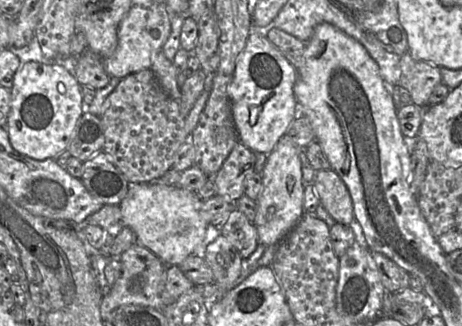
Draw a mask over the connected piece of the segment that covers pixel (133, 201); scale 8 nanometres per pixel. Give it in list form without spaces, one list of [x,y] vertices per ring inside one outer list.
[[[157,182],[129,183],[128,192],[119,204],[121,224],[135,233],[136,244],[147,248],[166,266],[178,266],[190,255],[204,258],[207,245],[216,237],[209,234],[209,225],[201,212],[203,201],[196,192]]]

